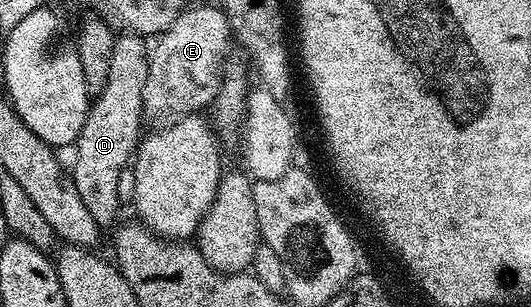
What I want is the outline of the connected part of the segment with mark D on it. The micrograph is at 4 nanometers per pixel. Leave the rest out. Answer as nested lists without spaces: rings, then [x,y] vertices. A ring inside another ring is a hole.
[[[129,32],[119,33],[115,37],[112,65],[108,67],[108,80],[104,80],[104,88],[89,103],[84,128],[80,128],[80,136],[72,150],[72,177],[76,184],[76,192],[80,192],[80,200],[84,200],[92,220],[96,220],[100,228],[110,225],[113,227],[119,221],[119,175],[122,169],[131,165],[140,135],[143,133],[143,91],[148,77],[150,55],[147,44],[145,46],[142,42],[145,41],[139,35]]]

